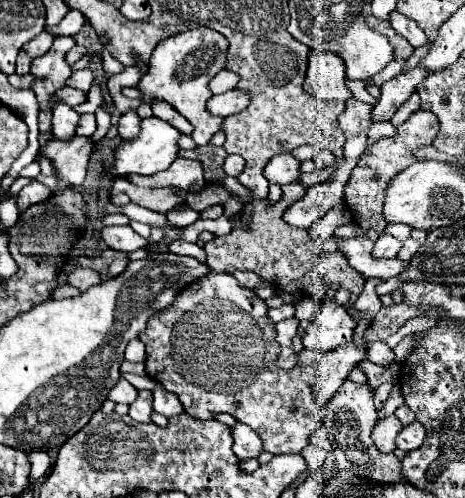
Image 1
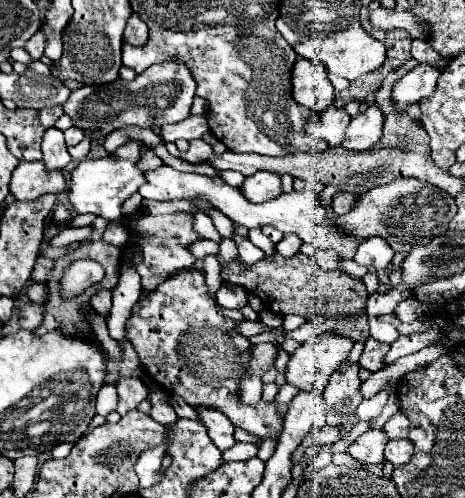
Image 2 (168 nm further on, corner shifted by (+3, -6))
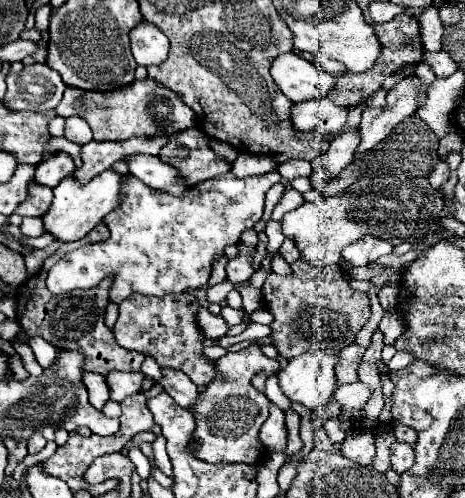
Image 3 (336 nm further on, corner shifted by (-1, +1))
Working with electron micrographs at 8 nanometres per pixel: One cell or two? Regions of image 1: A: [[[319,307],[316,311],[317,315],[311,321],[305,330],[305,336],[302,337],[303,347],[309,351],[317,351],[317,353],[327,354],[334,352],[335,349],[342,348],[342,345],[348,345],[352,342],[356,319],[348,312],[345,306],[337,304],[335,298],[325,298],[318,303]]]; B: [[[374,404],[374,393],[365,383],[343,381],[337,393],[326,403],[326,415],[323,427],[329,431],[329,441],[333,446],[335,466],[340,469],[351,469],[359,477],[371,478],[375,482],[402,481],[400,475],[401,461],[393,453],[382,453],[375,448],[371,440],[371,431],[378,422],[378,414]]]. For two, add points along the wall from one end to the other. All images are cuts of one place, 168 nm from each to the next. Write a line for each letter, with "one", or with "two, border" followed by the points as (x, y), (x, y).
A: one
B: one

